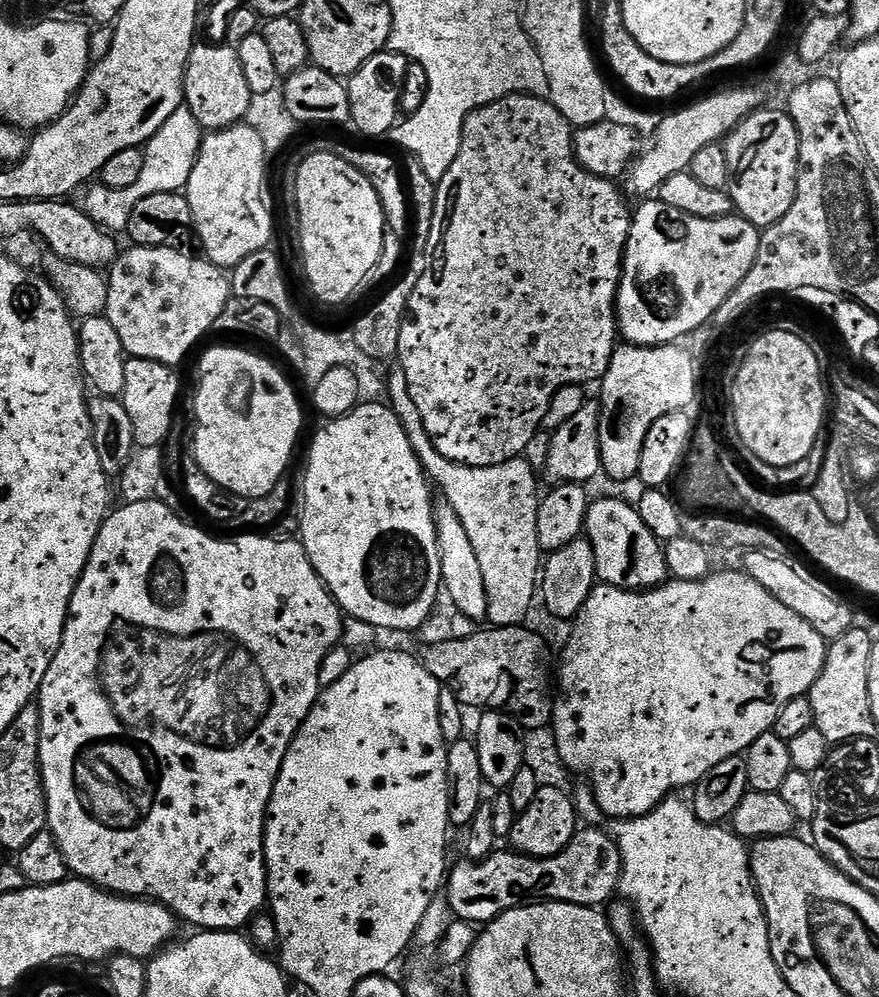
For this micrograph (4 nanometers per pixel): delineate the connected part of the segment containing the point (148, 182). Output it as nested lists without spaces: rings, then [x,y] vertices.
[[[149,143],[144,146],[144,160],[138,180],[126,188],[110,188],[103,184],[94,187],[86,196],[84,209],[94,223],[113,234],[127,231],[134,206],[152,194],[183,191],[189,182],[190,174],[197,162],[200,148],[152,148]]]

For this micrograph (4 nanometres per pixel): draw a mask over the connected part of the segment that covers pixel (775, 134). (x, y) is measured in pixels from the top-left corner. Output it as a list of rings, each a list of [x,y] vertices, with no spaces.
[[[757,110],[733,128],[724,149],[730,162],[732,207],[758,229],[774,226],[790,210],[796,197],[796,179],[800,169],[798,130],[787,111]]]

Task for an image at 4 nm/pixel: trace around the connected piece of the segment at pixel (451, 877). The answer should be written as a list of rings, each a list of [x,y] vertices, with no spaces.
[[[588,826],[585,832],[577,831],[576,837],[557,856],[525,856],[515,850],[507,851],[497,850],[485,860],[463,862],[447,873],[446,897],[455,919],[484,926],[503,912],[537,901],[604,906],[620,886],[620,850],[611,835],[607,831],[599,832],[596,826]]]

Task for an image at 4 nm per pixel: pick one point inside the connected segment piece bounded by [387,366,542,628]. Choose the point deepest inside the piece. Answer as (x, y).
(498, 504)

